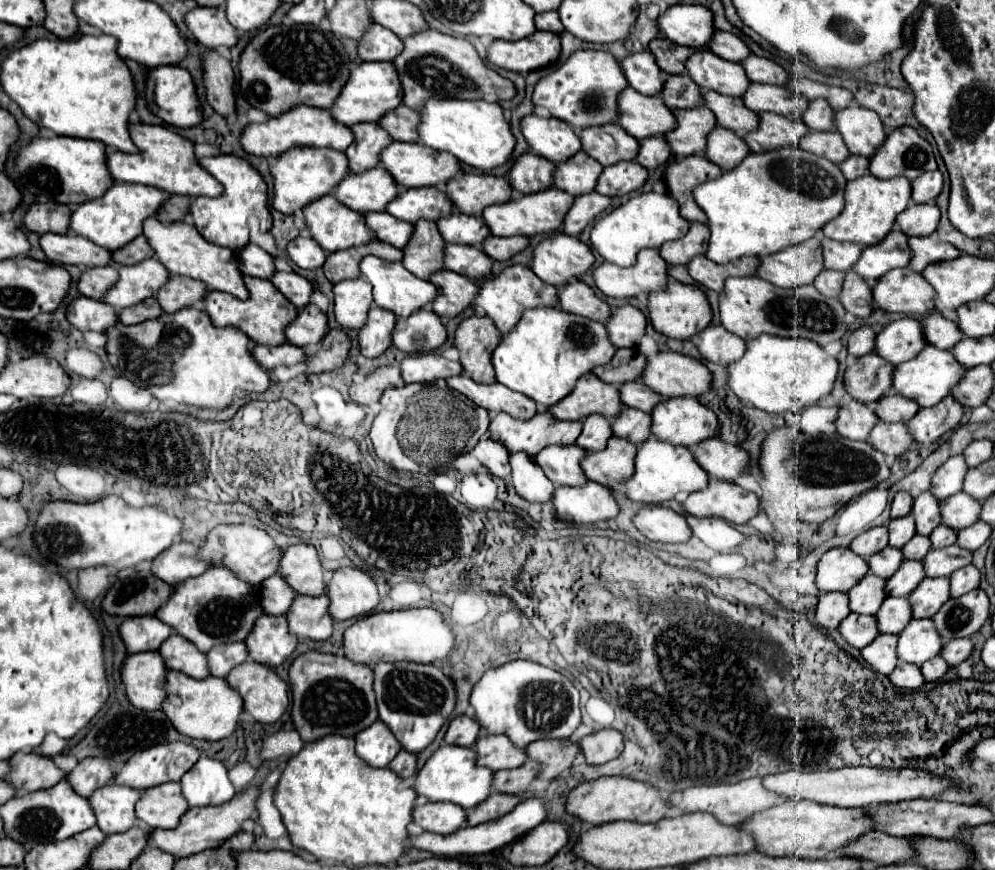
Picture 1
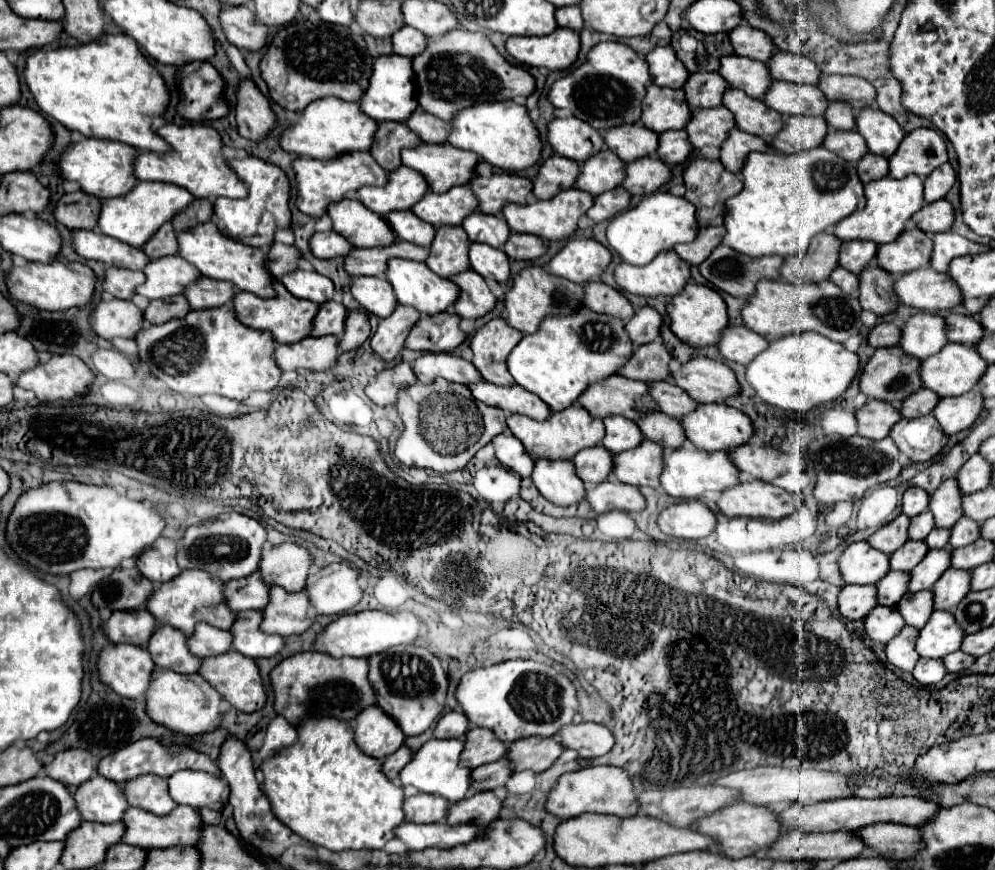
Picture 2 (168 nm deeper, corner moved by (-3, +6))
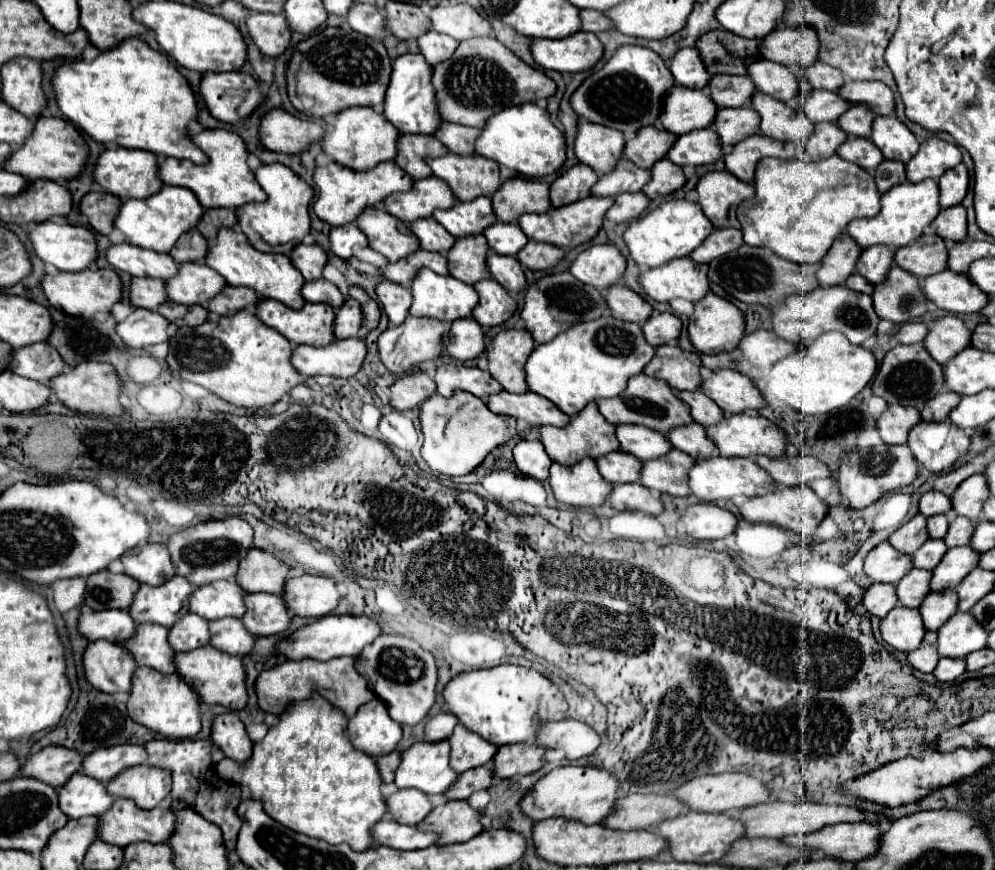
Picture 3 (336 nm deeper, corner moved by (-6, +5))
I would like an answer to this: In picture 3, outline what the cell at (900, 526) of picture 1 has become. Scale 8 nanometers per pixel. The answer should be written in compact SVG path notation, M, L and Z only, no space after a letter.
M932 515L928 519L928 535L930 539L942 539L948 529L948 517L946 515Z

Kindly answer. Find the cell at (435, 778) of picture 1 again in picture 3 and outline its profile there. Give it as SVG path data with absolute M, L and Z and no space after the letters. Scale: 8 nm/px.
M438 741L414 743L402 753L402 763L396 771L396 785L400 789L420 789L428 795L446 793L458 779L450 767L450 743Z

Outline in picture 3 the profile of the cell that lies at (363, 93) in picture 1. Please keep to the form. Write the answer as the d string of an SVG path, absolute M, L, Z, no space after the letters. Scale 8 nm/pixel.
M406 53L396 57L392 63L392 75L388 83L388 91L384 97L384 117L400 131L408 133L422 133L422 135L432 135L436 127L440 127L442 119L436 111L436 101L434 101L434 91L432 91L432 67L426 63L426 59L420 53Z

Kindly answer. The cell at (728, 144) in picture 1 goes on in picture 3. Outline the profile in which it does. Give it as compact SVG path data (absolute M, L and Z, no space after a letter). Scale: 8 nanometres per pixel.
M752 135L744 141L736 143L730 153L724 155L726 169L736 175L738 179L750 183L754 179L756 163L764 157L780 157L780 159L792 159L796 157L794 143L776 141L764 135Z

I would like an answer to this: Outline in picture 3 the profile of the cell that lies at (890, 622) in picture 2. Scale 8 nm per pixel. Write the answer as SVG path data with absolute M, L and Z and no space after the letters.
M896 605L880 621L880 633L890 647L906 653L920 645L920 639L924 637L924 625L920 623L920 613L916 609Z

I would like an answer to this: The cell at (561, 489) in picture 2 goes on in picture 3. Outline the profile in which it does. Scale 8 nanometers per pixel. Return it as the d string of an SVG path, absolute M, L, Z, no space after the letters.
M590 457L572 467L552 463L548 483L556 501L572 507L598 507L608 499L608 491L612 491L612 485L602 479Z

